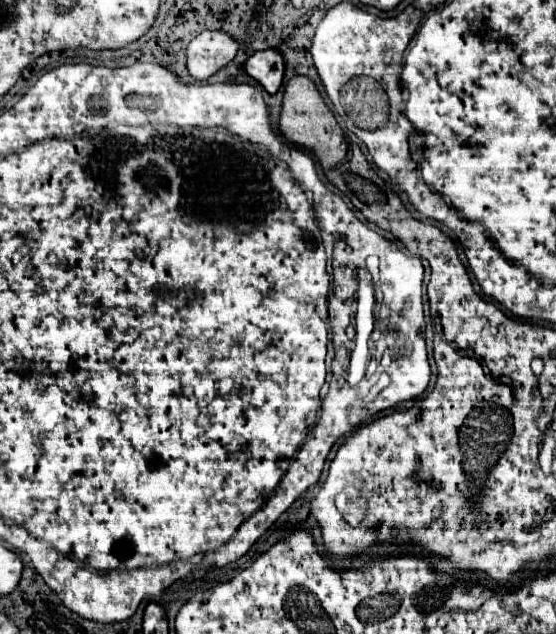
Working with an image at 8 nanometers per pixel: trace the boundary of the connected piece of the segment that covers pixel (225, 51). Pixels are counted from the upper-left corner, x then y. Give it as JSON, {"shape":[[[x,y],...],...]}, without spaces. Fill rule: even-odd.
{"shape":[[[201,32],[187,48],[187,68],[195,80],[207,80],[217,70],[227,66],[235,58],[237,50],[237,40],[227,32]]]}

